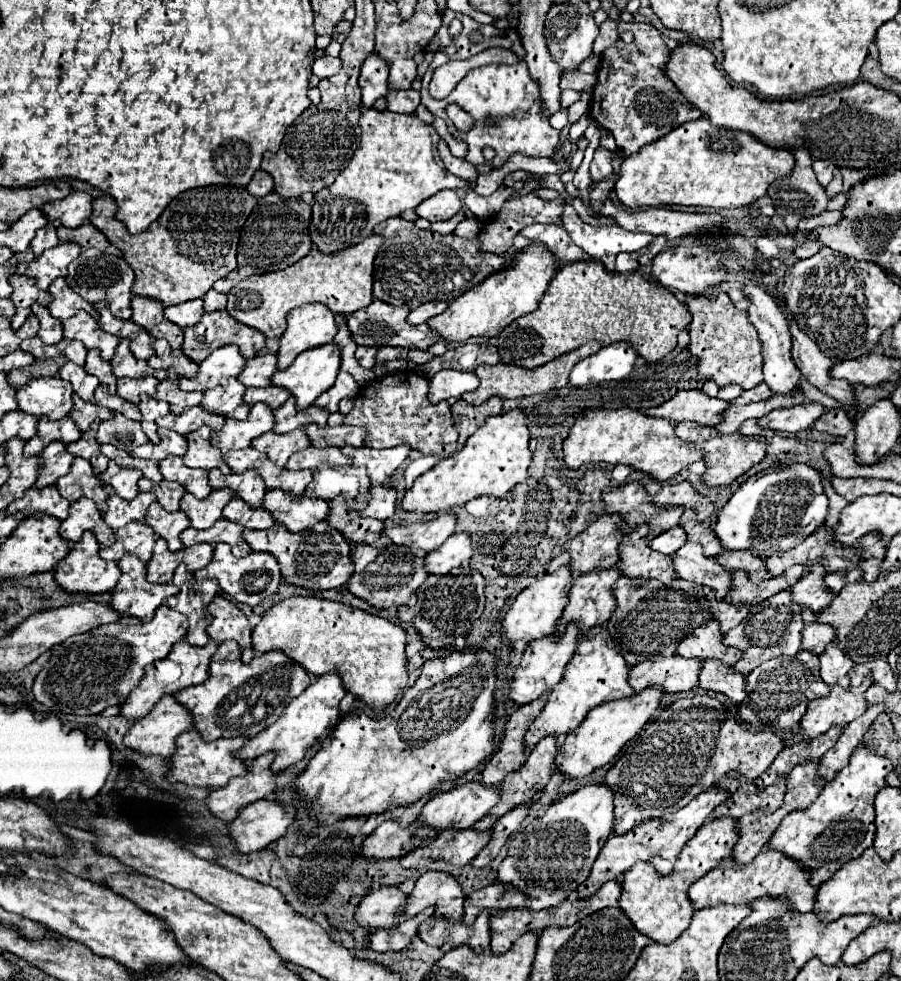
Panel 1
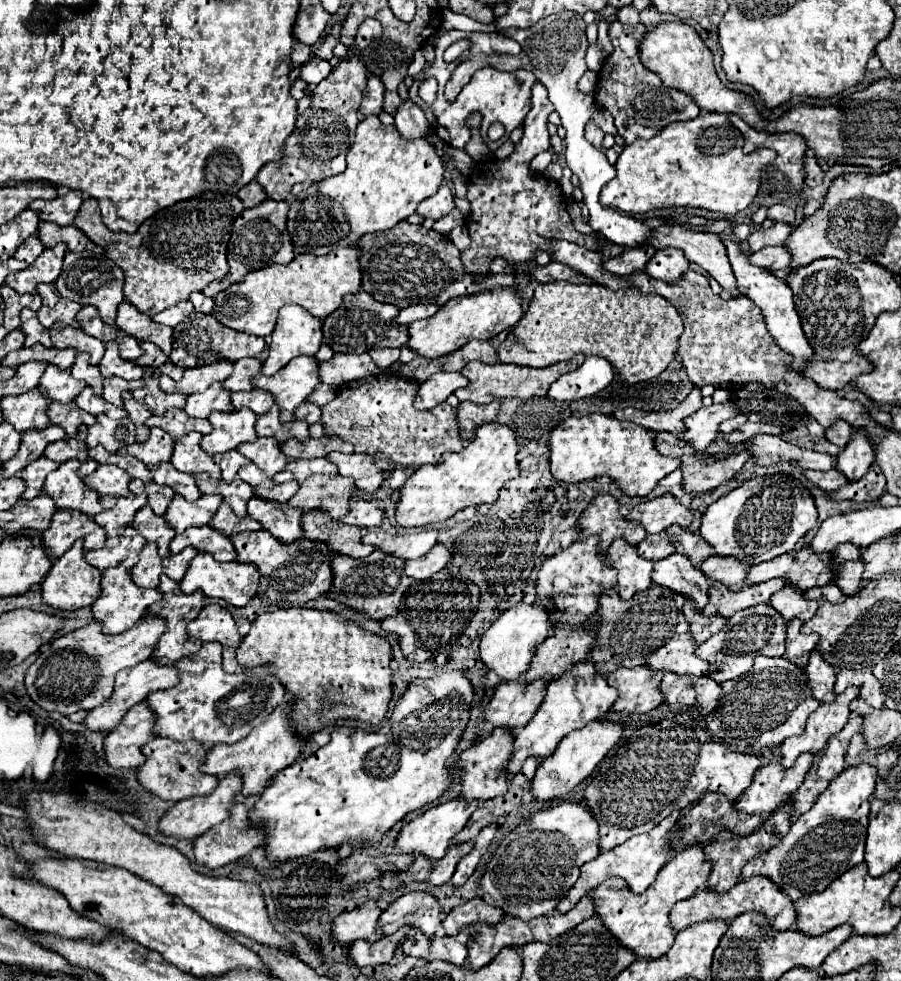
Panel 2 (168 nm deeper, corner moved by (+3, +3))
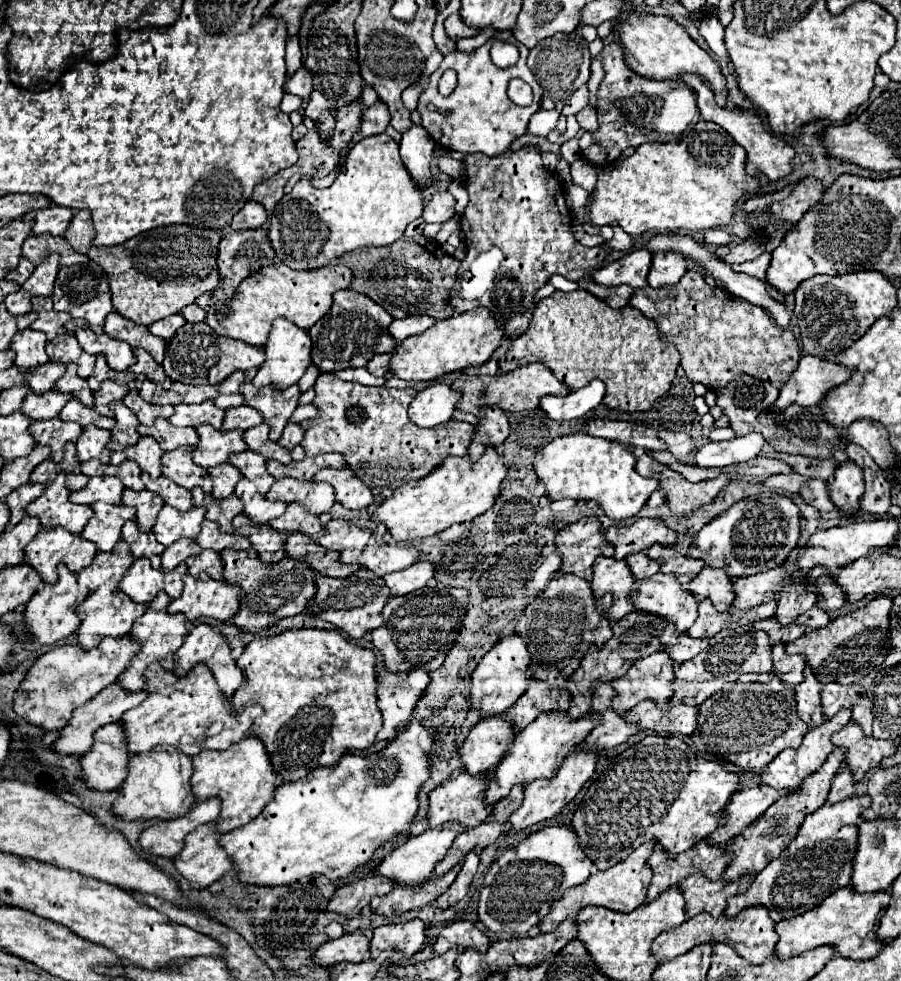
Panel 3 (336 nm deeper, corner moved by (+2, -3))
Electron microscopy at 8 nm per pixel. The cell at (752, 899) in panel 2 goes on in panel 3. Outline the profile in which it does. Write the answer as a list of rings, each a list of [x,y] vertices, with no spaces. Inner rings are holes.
[[[749,906],[745,910],[741,910],[737,916],[729,918],[729,916],[719,916],[713,918],[707,912],[697,914],[695,918],[689,918],[687,922],[683,922],[681,926],[677,926],[675,930],[667,930],[661,932],[655,940],[653,940],[653,952],[659,960],[659,964],[671,960],[673,956],[679,956],[687,950],[691,950],[697,944],[703,942],[727,942],[731,944],[743,958],[747,958],[751,964],[761,964],[763,960],[767,960],[773,952],[775,952],[775,944],[777,944],[779,936],[775,932],[775,922],[769,916],[769,910],[765,906]]]

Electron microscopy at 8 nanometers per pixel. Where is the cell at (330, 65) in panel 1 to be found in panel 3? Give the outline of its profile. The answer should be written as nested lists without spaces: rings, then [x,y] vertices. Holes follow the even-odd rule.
[[[301,66],[293,76],[289,76],[289,80],[287,80],[287,84],[285,84],[285,90],[287,90],[289,94],[301,96],[303,100],[309,100],[311,92],[313,92],[311,72],[307,72],[307,68]]]

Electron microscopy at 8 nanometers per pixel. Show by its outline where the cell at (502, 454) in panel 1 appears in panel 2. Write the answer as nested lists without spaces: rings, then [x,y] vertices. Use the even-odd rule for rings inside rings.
[[[498,422],[480,426],[476,440],[472,440],[462,452],[446,452],[438,464],[418,466],[414,470],[406,484],[400,486],[396,522],[404,528],[430,526],[454,516],[458,510],[464,510],[468,506],[496,502],[500,488],[520,474],[516,454],[518,442],[514,430]]]

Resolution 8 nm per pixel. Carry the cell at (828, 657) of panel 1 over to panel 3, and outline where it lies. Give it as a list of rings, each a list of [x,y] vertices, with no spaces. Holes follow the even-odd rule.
[[[805,668],[805,680],[795,686],[797,694],[797,712],[801,720],[805,720],[811,728],[825,722],[823,706],[821,706],[821,688],[823,684],[815,678],[811,668]]]

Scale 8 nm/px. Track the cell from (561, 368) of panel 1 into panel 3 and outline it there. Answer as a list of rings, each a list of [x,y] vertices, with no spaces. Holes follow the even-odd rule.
[[[543,364],[521,366],[521,368],[515,368],[515,370],[511,370],[507,374],[499,374],[499,376],[469,376],[469,374],[461,374],[457,380],[453,380],[451,386],[453,386],[453,390],[459,390],[463,394],[459,404],[457,404],[457,408],[463,410],[463,412],[473,412],[473,414],[477,414],[479,408],[485,408],[485,406],[497,406],[497,408],[507,410],[507,412],[533,410],[533,408],[539,406],[539,400],[545,394],[567,396],[571,392]]]

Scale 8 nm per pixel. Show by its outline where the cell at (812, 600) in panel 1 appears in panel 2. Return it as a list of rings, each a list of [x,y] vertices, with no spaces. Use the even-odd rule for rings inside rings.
[[[784,586],[778,594],[774,594],[768,602],[778,614],[782,614],[782,618],[792,620],[798,618],[800,622],[808,622],[816,610],[810,610],[806,598],[802,592],[798,592],[792,586]]]

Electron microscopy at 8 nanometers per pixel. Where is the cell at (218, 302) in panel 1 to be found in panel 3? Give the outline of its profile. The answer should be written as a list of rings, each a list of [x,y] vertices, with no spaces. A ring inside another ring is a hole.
[[[197,304],[185,306],[185,308],[181,310],[181,314],[183,314],[183,318],[185,318],[187,322],[205,322],[205,318],[207,318],[205,308],[201,308],[201,306],[197,306]]]

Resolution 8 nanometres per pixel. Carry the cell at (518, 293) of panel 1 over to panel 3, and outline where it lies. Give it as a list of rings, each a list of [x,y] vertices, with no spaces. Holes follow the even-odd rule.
[[[487,308],[453,314],[437,320],[429,330],[403,340],[391,356],[391,370],[403,380],[435,380],[447,372],[485,364],[505,336],[505,322],[499,322]]]

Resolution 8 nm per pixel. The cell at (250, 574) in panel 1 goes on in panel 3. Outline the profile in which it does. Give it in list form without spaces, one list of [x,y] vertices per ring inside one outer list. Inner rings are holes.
[[[207,572],[199,578],[191,574],[183,576],[185,588],[179,598],[169,604],[169,612],[183,612],[189,622],[201,618],[231,620],[239,612],[239,592],[237,584],[227,584],[225,580],[213,580]]]

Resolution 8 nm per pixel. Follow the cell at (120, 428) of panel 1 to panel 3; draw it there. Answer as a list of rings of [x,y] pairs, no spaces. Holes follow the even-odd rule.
[[[95,424],[85,426],[83,434],[77,440],[77,456],[81,462],[91,460],[91,458],[99,458],[103,462],[109,462],[111,458],[111,432],[105,428],[97,428]]]

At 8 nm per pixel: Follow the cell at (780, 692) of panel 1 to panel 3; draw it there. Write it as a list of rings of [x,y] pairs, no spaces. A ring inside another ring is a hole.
[[[743,674],[737,682],[727,684],[723,690],[713,694],[709,700],[701,704],[699,724],[693,732],[695,750],[701,754],[711,754],[717,760],[729,760],[743,768],[743,772],[759,772],[765,768],[781,750],[785,748],[799,748],[803,736],[807,734],[809,726],[799,718],[795,708],[795,690],[775,676],[769,674]]]

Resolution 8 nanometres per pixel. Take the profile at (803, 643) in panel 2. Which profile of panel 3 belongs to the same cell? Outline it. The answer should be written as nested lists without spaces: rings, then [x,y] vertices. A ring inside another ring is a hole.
[[[777,644],[773,648],[773,660],[775,660],[775,674],[779,674],[787,684],[795,686],[803,680],[805,658],[801,654],[789,656],[785,652],[785,644]]]

